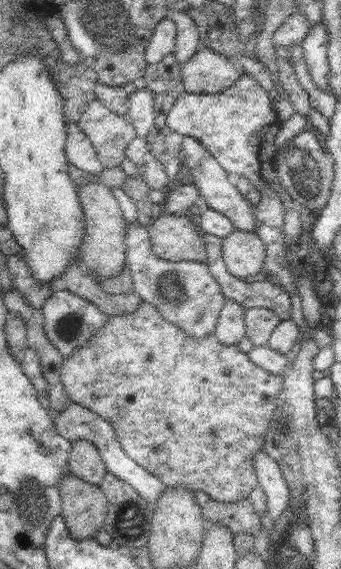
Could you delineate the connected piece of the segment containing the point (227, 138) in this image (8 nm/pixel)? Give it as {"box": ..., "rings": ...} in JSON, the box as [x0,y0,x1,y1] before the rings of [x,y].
{"box":[165,74,311,352],"rings":[[[239,74],[239,80],[219,92],[219,94],[185,94],[181,92],[179,98],[173,102],[165,124],[179,132],[181,136],[193,136],[201,142],[201,146],[213,156],[213,160],[219,164],[219,168],[229,176],[237,174],[243,180],[249,180],[261,194],[261,202],[255,206],[255,234],[265,244],[267,256],[263,262],[263,270],[267,270],[271,276],[279,280],[285,292],[289,292],[289,300],[293,306],[291,320],[295,322],[299,330],[299,340],[295,346],[295,352],[303,348],[303,344],[311,336],[311,328],[307,326],[303,312],[301,312],[301,296],[295,286],[293,270],[287,266],[287,244],[283,242],[283,216],[285,216],[285,204],[281,196],[275,192],[273,182],[279,180],[277,176],[277,160],[281,154],[275,150],[273,140],[279,132],[281,122],[277,120],[275,106],[271,102],[269,92],[257,82],[257,78],[251,78],[247,74]]]}

